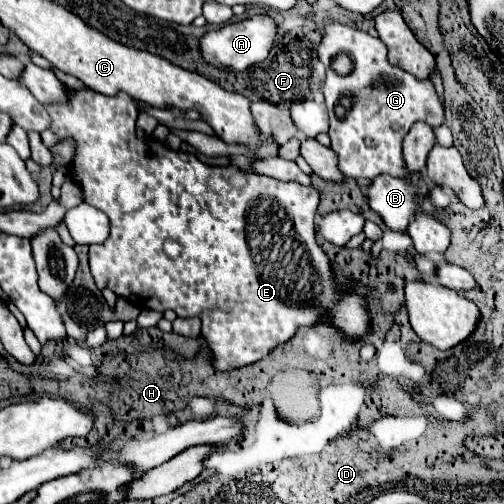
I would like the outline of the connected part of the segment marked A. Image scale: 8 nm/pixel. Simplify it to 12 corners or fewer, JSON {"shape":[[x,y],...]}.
{"shape":[[248,17],[204,33],[200,55],[246,71],[268,57],[276,23]]}

